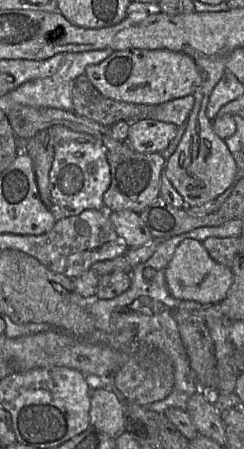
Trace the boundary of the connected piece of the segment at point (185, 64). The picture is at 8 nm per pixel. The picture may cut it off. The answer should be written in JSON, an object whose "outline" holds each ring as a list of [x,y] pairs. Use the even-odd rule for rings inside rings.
{"outline":[[[168,49],[114,51],[100,64],[89,65],[85,75],[103,96],[145,105],[160,105],[194,94],[201,83],[201,73],[194,59]]]}

